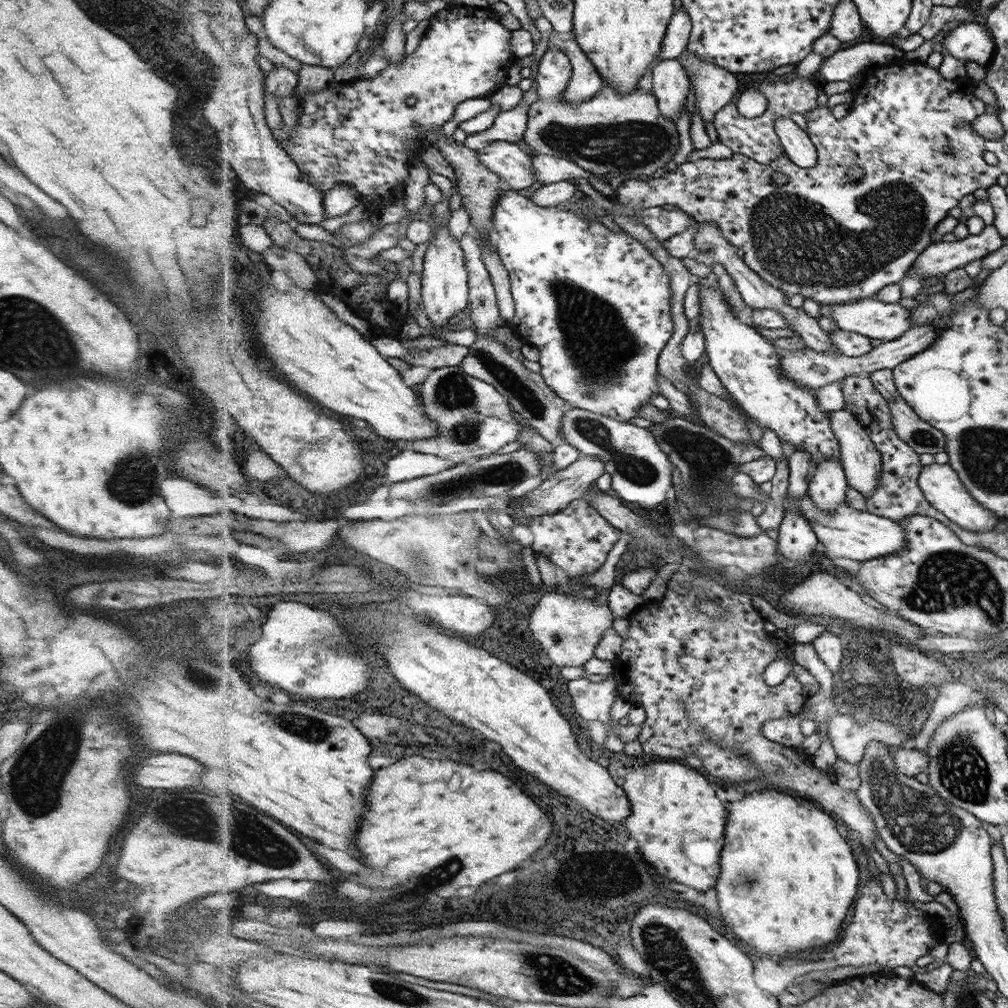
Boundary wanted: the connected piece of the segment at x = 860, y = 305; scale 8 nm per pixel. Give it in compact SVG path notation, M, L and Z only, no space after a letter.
M863 298L837 305L820 305L820 317L826 316L834 320L840 329L848 332L858 332L868 338L879 338L883 341L896 340L904 332L914 326L911 311L896 304L884 304L876 298Z

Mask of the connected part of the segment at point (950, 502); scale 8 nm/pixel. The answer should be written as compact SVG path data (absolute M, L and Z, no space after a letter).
M932 463L923 466L918 475L918 486L923 492L925 499L928 500L936 510L942 512L944 516L947 516L952 522L955 522L962 528L974 532L992 531L994 526L1003 521L1003 518L996 516L996 512L984 508L983 504L980 504L979 501L968 492L966 485L959 479L959 473L957 473L949 463Z

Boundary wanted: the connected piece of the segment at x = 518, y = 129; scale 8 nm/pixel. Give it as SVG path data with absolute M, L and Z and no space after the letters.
M536 78L533 85L528 91L523 92L523 99L518 102L516 107L512 110L500 112L495 117L490 129L477 134L470 134L464 144L468 148L478 151L496 140L516 144L522 140L527 128L530 106L539 100Z

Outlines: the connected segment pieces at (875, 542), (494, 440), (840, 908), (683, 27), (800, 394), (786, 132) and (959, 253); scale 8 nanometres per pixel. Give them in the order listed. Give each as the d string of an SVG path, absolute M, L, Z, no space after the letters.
M806 494L795 504L801 510L804 518L808 520L808 524L815 529L815 535L819 536L820 544L824 545L824 556L827 560L850 558L850 560L865 561L880 558L897 553L907 543L904 529L898 521L876 516L868 511L856 510L847 501L842 501L835 511L827 511L818 508L813 498Z
M462 365L433 370L422 385L421 391L425 413L438 423L439 435L420 440L400 439L395 442L396 452L419 450L443 456L459 464L468 456L492 455L518 438L520 422L514 419L508 402L497 393L494 386L470 376Z
M778 788L774 790L760 790L760 792L752 792L748 796L744 796L738 802L732 802L728 806L728 836L724 836L726 844L724 844L724 872L720 872L718 880L716 880L716 892L718 904L720 904L720 912L724 916L724 920L728 922L728 926L734 930L734 934L742 940L746 940L750 946L754 946L760 954L766 956L780 956L786 963L792 962L788 958L784 958L786 954L796 954L796 952L804 952L804 950L812 950L814 948L822 948L834 943L839 939L840 930L842 930L842 922L848 916L850 906L856 900L858 894L858 882L860 882L860 872L858 872L858 864L852 856L850 844L838 834L836 822L832 816L828 816L826 812L818 810L814 804L802 800L802 798L794 798L788 796L788 792L780 792Z
M683 9L676 11L672 20L668 23L668 30L663 38L662 51L659 52L656 62L664 59L676 59L685 50L691 36L691 20Z
M713 277L699 284L700 314L696 322L704 333L705 355L728 394L760 427L773 429L782 444L808 451L812 464L830 457L840 461L839 439L831 429L832 412L819 407L816 391L798 385L783 373L782 351L762 339L754 327L740 322L723 292L714 286Z
M791 118L776 120L779 140L783 144L783 150L787 156L800 166L800 168L814 168L817 163L817 151L806 133Z
M994 223L985 225L980 234L968 235L957 242L934 242L912 264L912 276L945 276L956 268L964 268L972 260L984 259L1005 244Z

